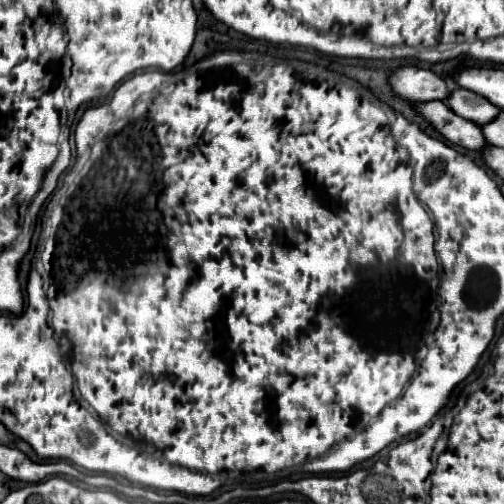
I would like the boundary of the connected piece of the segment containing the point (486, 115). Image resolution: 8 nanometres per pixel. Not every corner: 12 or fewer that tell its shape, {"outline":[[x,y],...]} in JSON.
{"outline":[[453,89],[445,105],[477,125],[499,111],[485,97]]}

